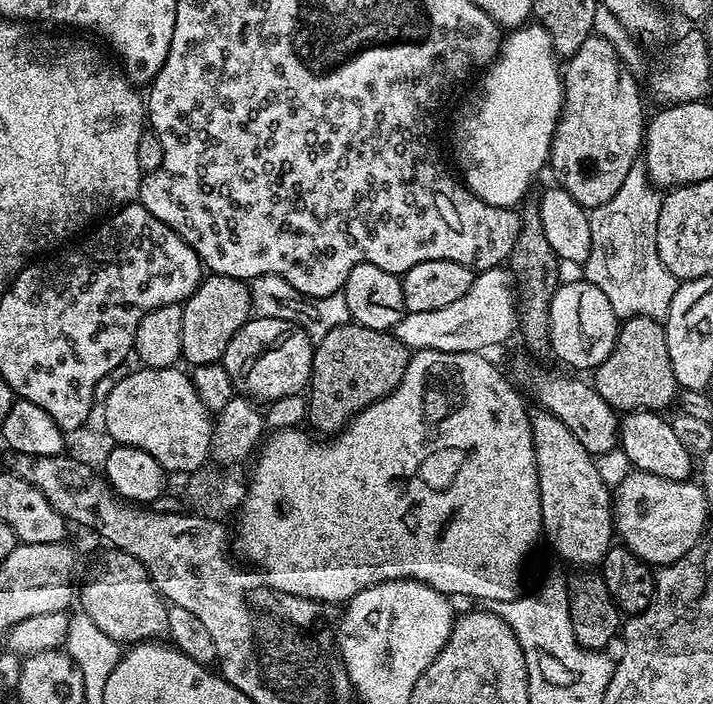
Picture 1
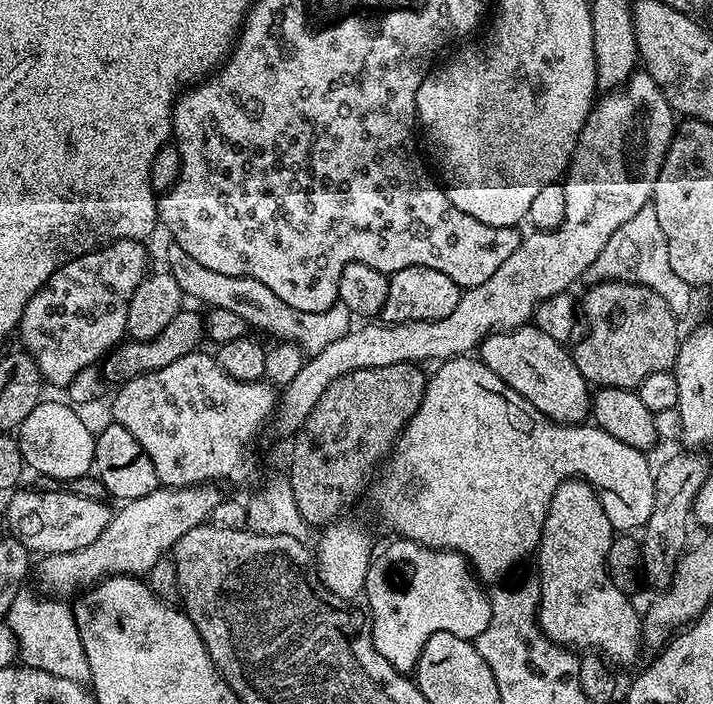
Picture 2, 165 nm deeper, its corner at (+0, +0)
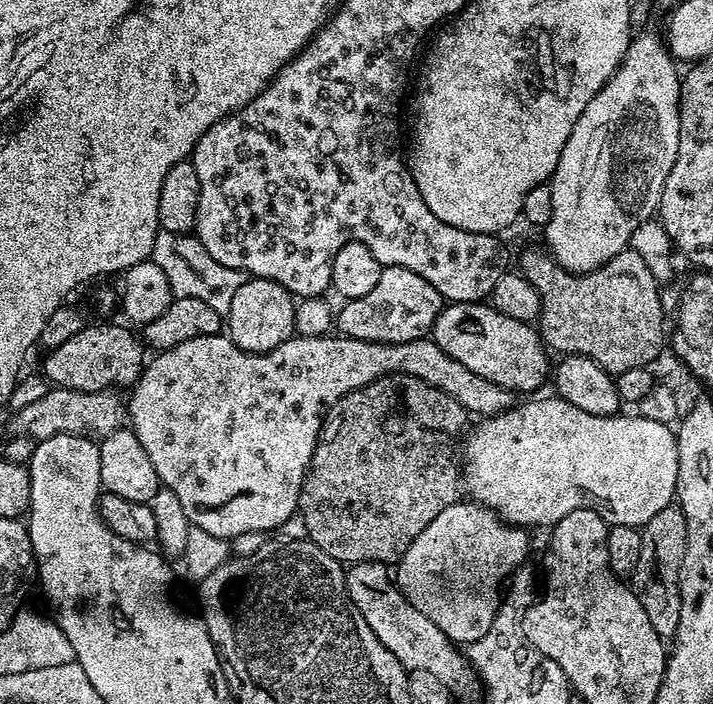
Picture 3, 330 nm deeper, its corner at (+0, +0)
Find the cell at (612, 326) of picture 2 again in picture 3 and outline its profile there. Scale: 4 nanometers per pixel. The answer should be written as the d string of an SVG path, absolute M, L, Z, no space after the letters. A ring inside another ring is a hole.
M543 247L528 248L520 256L520 265L518 271L520 275L527 278L530 286L534 286L534 290L538 290L540 295L540 318L538 321L538 331L540 339L553 353L560 352L564 356L585 356L590 358L598 366L602 366L606 371L619 374L626 370L634 370L635 368L645 367L651 362L655 356L659 355L666 344L666 334L664 338L664 304L660 301L661 285L656 280L654 274L651 273L651 268L643 261L640 254L631 250L619 252L614 258L610 258L610 262L606 262L601 268L595 268L593 272L567 272L565 268L558 264L556 260Z

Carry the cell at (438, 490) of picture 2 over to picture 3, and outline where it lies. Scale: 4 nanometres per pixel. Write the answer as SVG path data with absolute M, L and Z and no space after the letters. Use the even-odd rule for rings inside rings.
M549 394L545 400L532 400L529 404L517 403L504 412L499 412L496 416L485 416L478 424L467 429L466 439L462 444L462 488L469 492L471 499L477 504L482 504L495 512L500 519L506 523L525 530L544 527L544 530L551 529L553 524L557 524L570 510L579 508L593 508L609 525L625 524L631 528L640 528L658 510L669 507L673 503L676 495L676 483L678 482L678 442L675 431L669 425L662 422L650 422L650 418L642 418L638 414L624 416L617 414L614 416L599 416L598 414L586 414L586 410L578 410L578 406L570 406L570 402L560 399L555 394Z

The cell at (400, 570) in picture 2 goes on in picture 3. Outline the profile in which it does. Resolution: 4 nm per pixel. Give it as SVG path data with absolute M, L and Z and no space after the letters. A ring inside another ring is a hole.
M467 503L446 506L410 542L394 568L400 593L434 626L450 630L453 641L460 646L473 644L490 630L506 581L527 561L529 536L525 529L506 523L484 505Z

